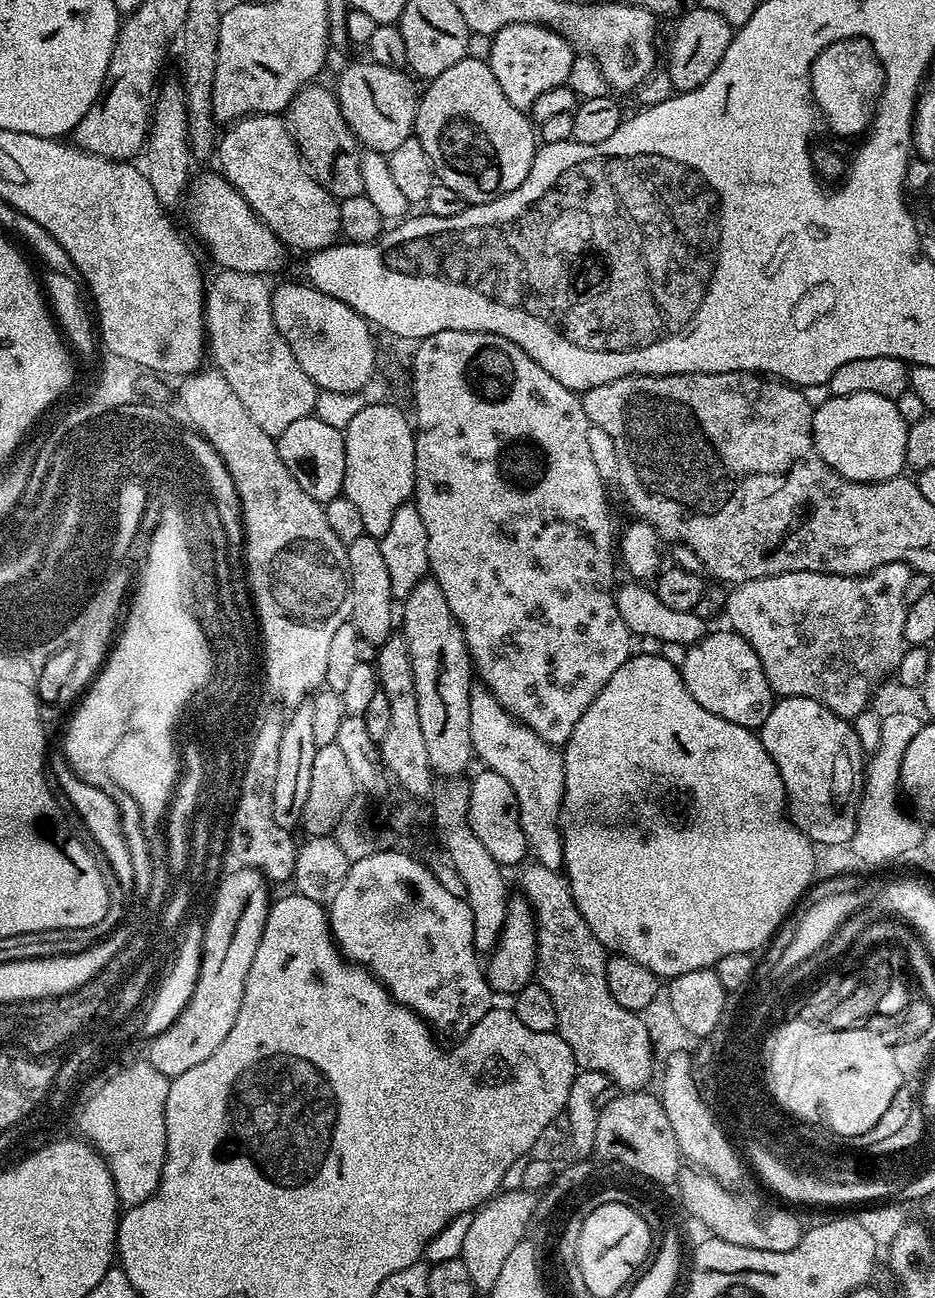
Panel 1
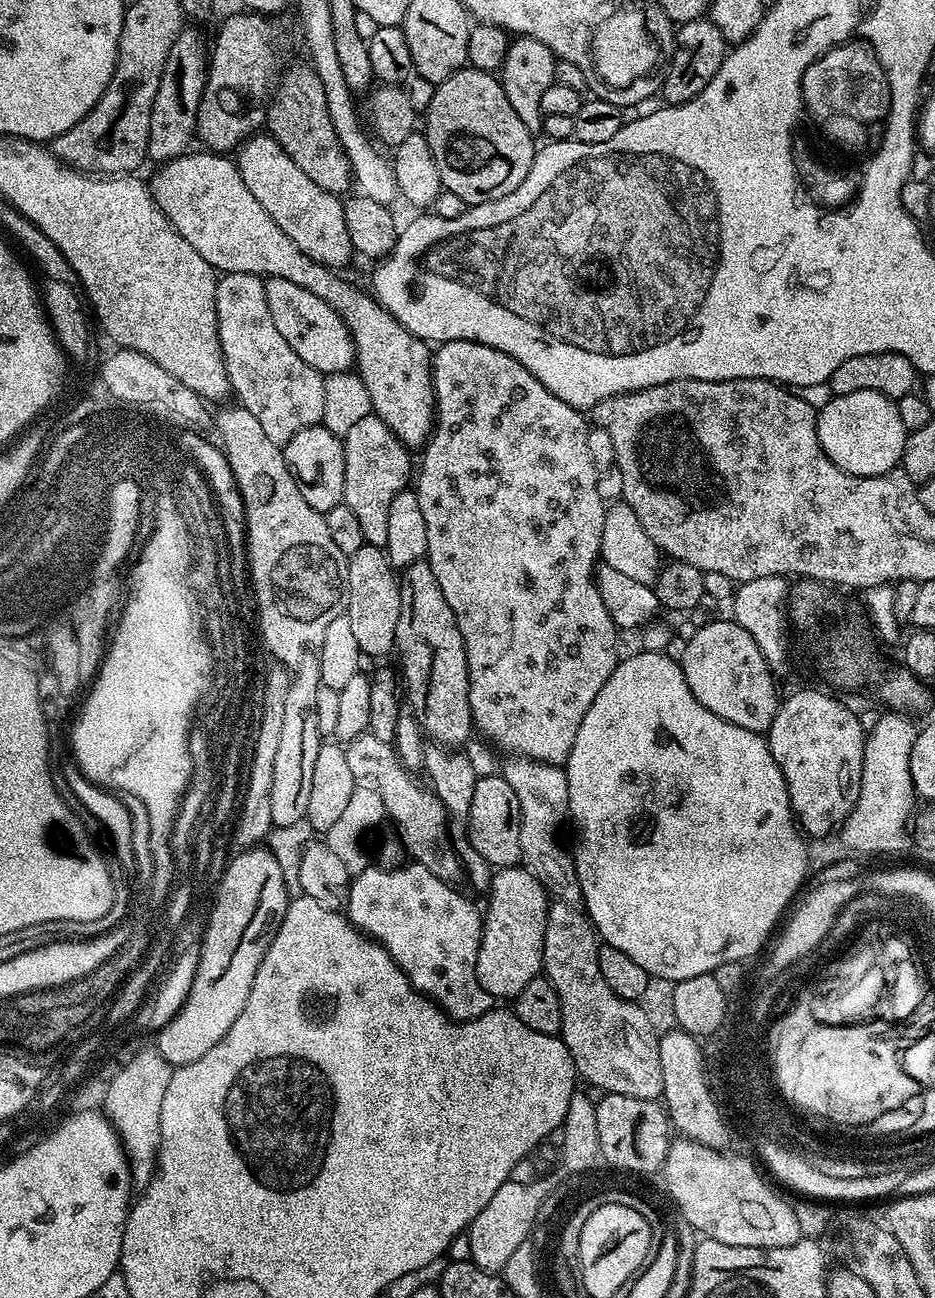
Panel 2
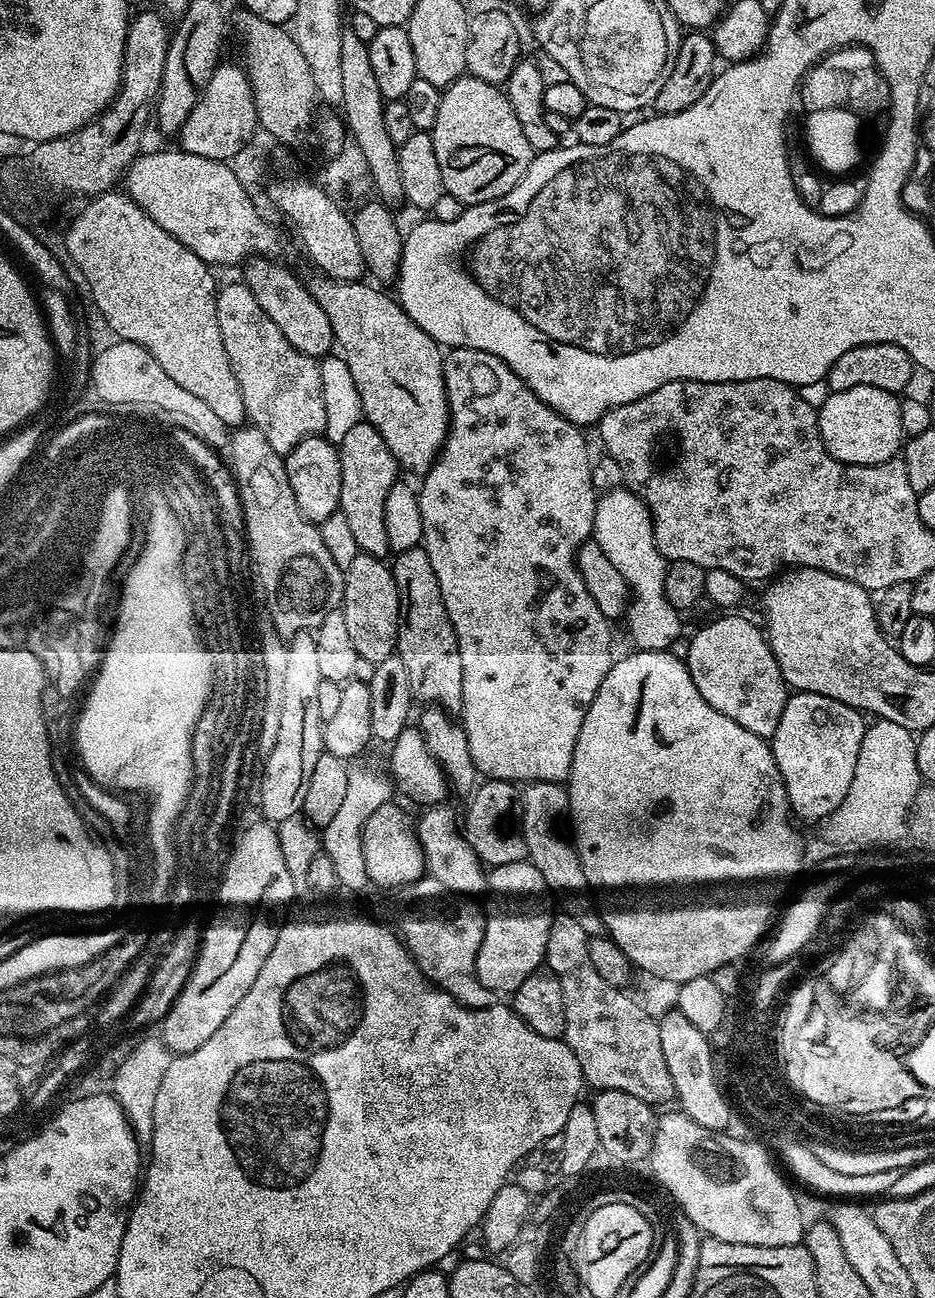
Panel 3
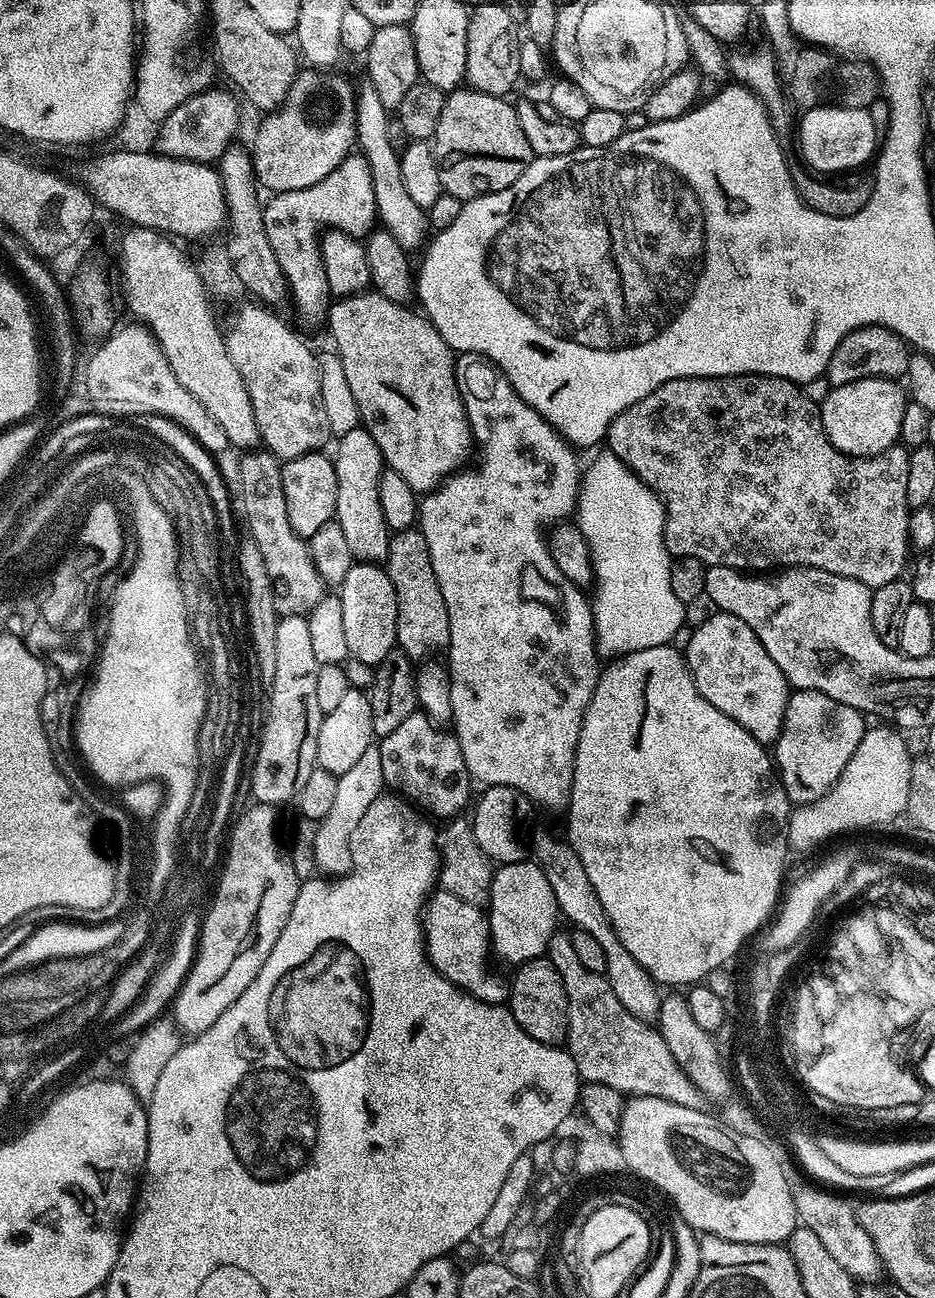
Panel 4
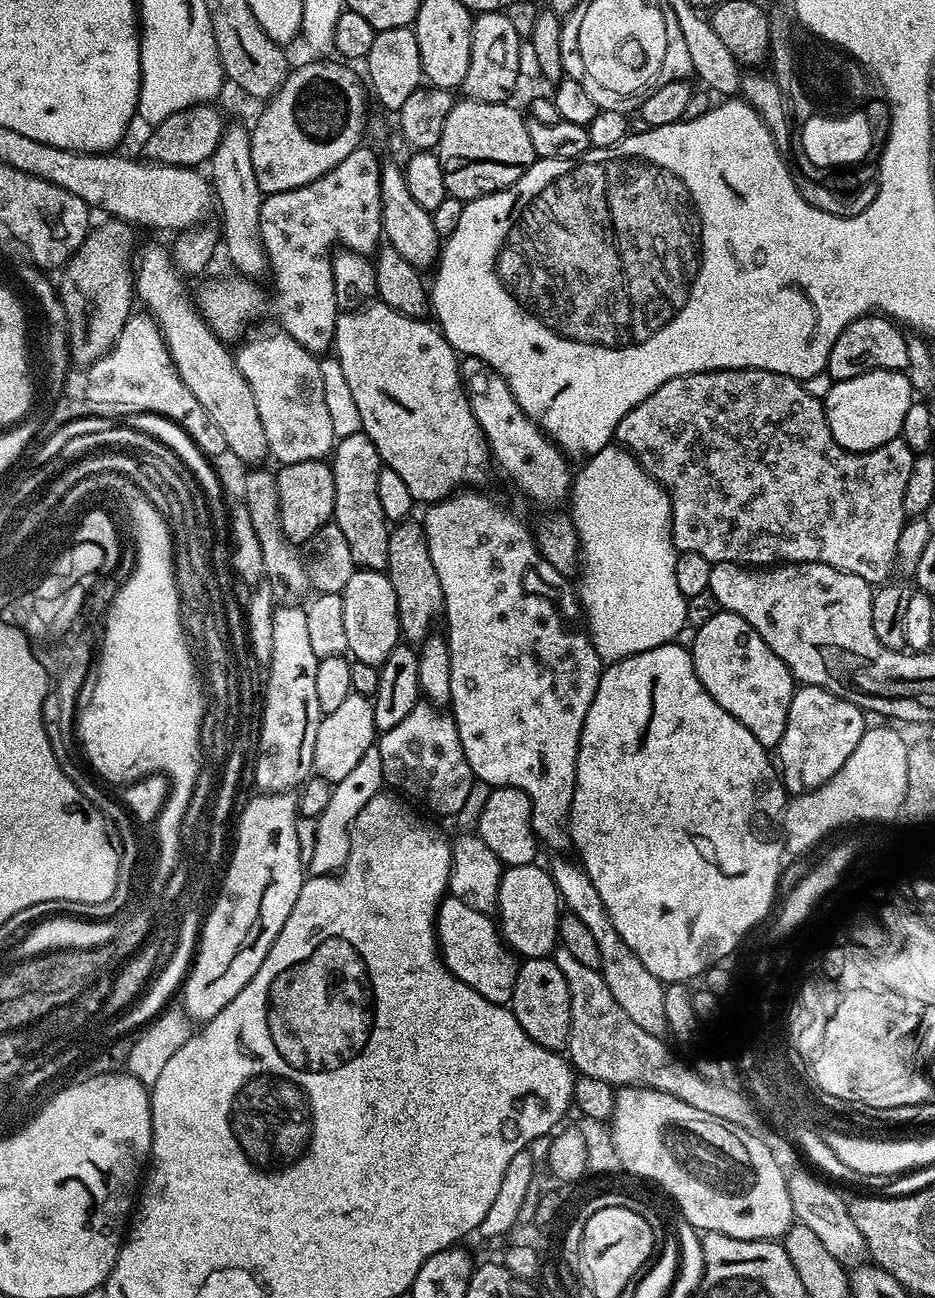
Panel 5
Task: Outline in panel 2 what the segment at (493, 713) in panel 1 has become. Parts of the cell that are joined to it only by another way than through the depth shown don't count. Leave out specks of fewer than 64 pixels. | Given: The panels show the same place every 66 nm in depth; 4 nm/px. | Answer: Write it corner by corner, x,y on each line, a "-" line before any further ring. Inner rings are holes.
512,756
506,759
502,774
514,794
518,794
520,825
522,826
522,854
520,859
540,880
549,893
559,903
580,908
580,883
571,851
560,841
560,831
569,819
568,814
568,774
559,764
543,764
540,760
530,760
527,756

